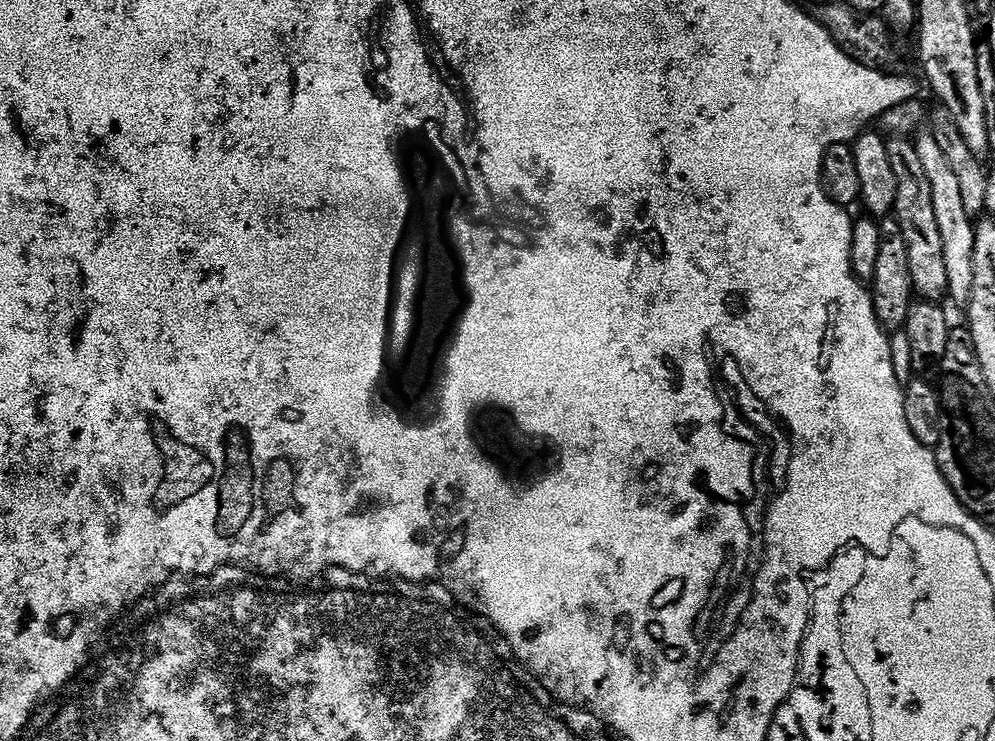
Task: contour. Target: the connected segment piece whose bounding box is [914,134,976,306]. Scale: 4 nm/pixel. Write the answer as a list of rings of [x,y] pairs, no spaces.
[[[931,134],[917,135],[914,143],[918,150],[918,159],[926,170],[926,178],[930,178],[930,194],[934,198],[934,215],[938,217],[938,235],[942,238],[942,258],[946,258],[947,295],[960,306],[967,305],[974,290],[974,242],[976,241],[976,224],[970,214],[966,214],[966,205],[962,202],[962,194],[958,187],[958,177],[950,170],[950,162],[946,162],[946,154],[942,154],[942,146],[934,142]]]

